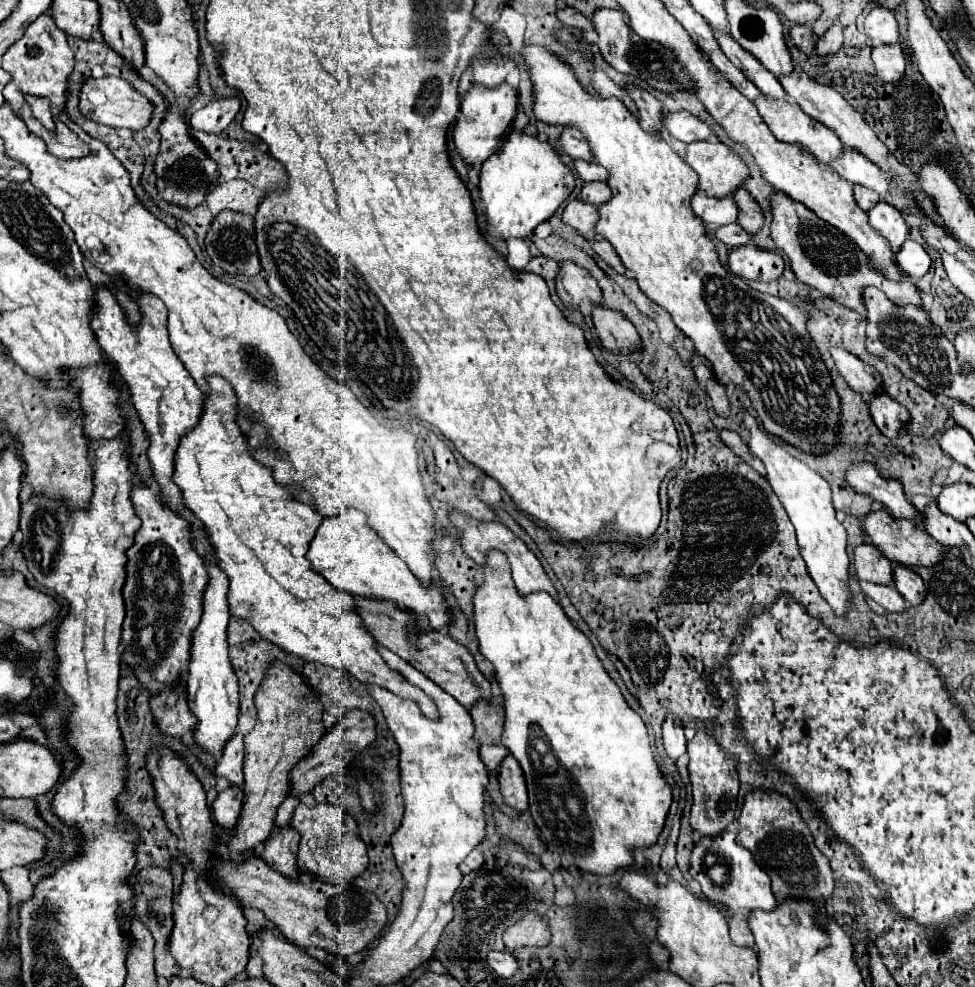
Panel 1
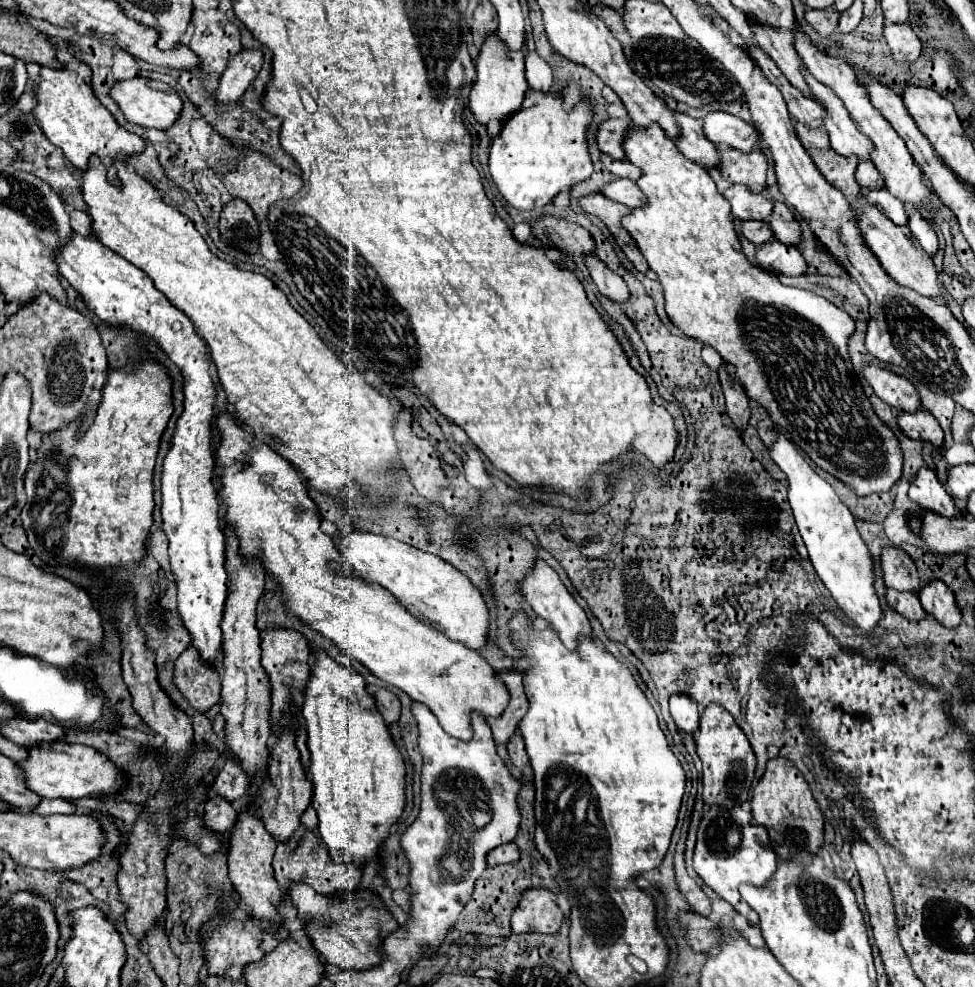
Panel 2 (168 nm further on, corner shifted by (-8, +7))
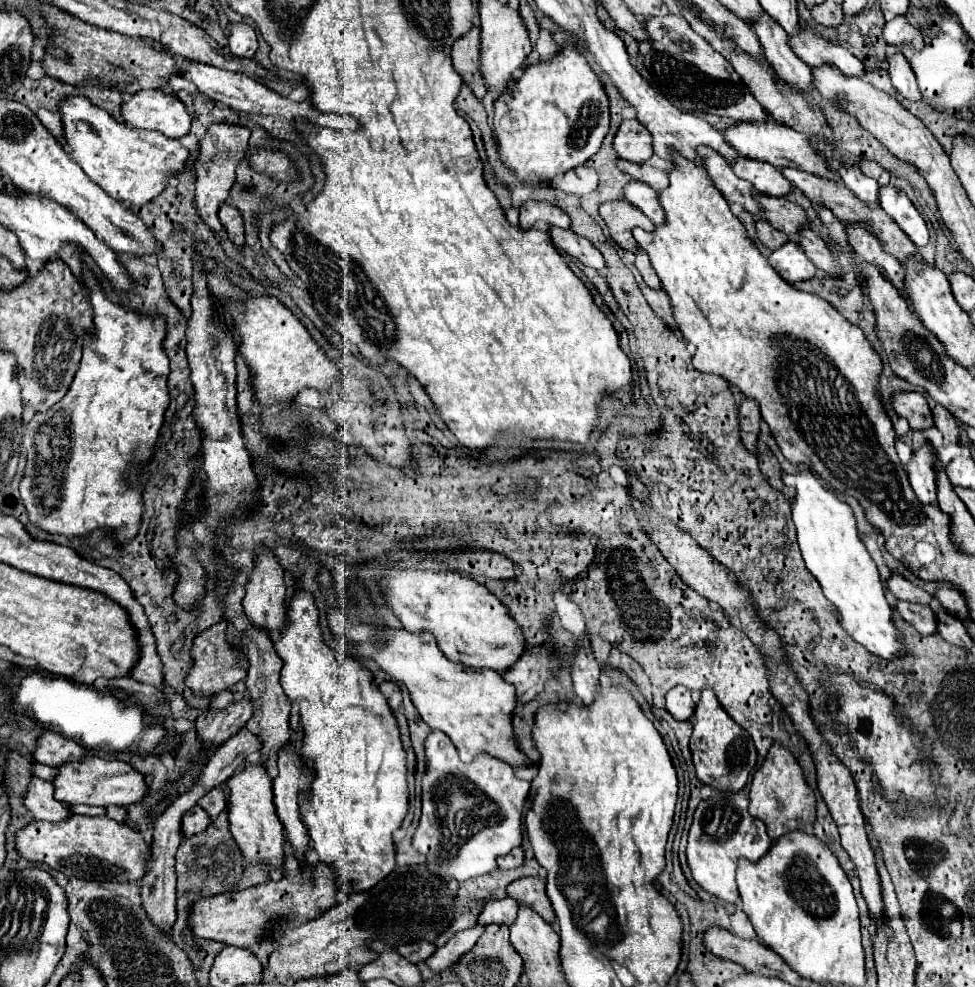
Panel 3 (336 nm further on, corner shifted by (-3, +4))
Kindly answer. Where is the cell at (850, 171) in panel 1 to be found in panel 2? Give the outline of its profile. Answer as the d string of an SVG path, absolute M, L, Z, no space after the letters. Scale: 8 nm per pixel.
M807 71L807 85L811 89L811 93L815 93L815 97L819 97L819 103L825 107L827 111L827 121L825 121L825 129L829 133L831 139L831 147L839 153L839 155L857 155L859 159L867 159L871 155L871 141L867 141L867 137L857 129L857 125L853 123L853 119L849 117L843 101L839 97L835 97L835 93L831 93L831 89L827 89L827 85L823 85L821 81L817 81L815 77L811 77L811 73Z

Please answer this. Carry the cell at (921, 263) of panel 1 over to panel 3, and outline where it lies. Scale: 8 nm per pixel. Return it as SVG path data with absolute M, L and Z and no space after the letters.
M892 186L880 188L880 208L906 232L906 236L914 242L914 246L922 248L930 242L930 234L924 218L918 214L908 196Z

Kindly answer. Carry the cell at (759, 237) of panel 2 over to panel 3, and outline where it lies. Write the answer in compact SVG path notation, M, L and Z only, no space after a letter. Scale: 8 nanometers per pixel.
M756 218L756 234L758 234L758 240L770 250L780 248L782 244L788 242L786 234L776 232L776 228L770 228L770 224L766 224L766 220L762 220L762 218Z

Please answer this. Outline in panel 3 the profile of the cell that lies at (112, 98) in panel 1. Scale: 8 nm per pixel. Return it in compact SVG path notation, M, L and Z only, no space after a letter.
M138 90L122 104L122 118L134 128L158 130L168 138L188 134L192 124L186 106L174 94L162 90Z

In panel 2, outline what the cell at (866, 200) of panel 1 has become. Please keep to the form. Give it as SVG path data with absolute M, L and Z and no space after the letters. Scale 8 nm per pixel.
M861 161L857 167L857 181L859 185L867 191L867 189L879 189L883 185L883 179L879 177L879 171L875 169L875 165L871 161Z

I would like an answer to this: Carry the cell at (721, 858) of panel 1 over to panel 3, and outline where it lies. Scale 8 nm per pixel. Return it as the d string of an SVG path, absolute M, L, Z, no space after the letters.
M714 792L708 800L702 800L694 812L694 822L688 834L688 868L694 880L712 896L730 902L734 906L740 904L740 896L736 890L736 868L738 862L750 860L758 862L768 850L772 842L766 834L766 826L762 820L748 816L748 798L742 792L726 794Z

